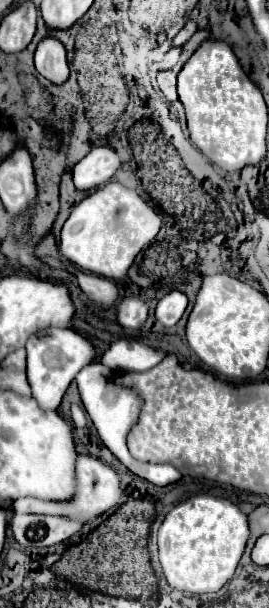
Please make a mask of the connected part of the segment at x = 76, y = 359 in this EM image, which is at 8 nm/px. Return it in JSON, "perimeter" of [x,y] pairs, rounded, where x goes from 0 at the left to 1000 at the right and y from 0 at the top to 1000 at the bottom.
{"perimeter":[[[167,539],[100,559],[100,622],[160,674],[212,674],[271,622],[316,602],[361,595],[361,572],[294,546],[249,539]]]}

